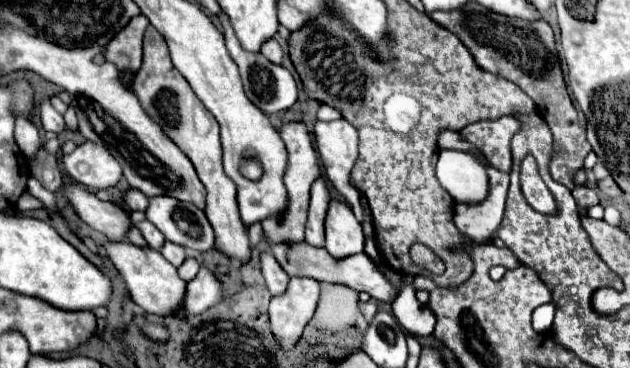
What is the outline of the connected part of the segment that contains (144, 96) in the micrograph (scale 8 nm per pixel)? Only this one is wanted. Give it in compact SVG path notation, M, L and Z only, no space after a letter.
M154 26L146 28L144 62L134 78L132 92L140 100L142 108L146 108L146 114L152 116L156 124L160 124L160 128L166 132L166 136L194 164L198 178L208 192L204 212L208 216L208 222L214 228L218 250L222 250L230 258L238 258L240 262L246 262L250 258L250 240L246 234L246 226L242 224L242 220L238 216L236 184L226 176L226 172L222 168L222 146L220 146L218 122L214 120L214 116L210 116L210 112L204 108L204 104L192 92L188 80L174 68L174 64L170 60L168 46Z

